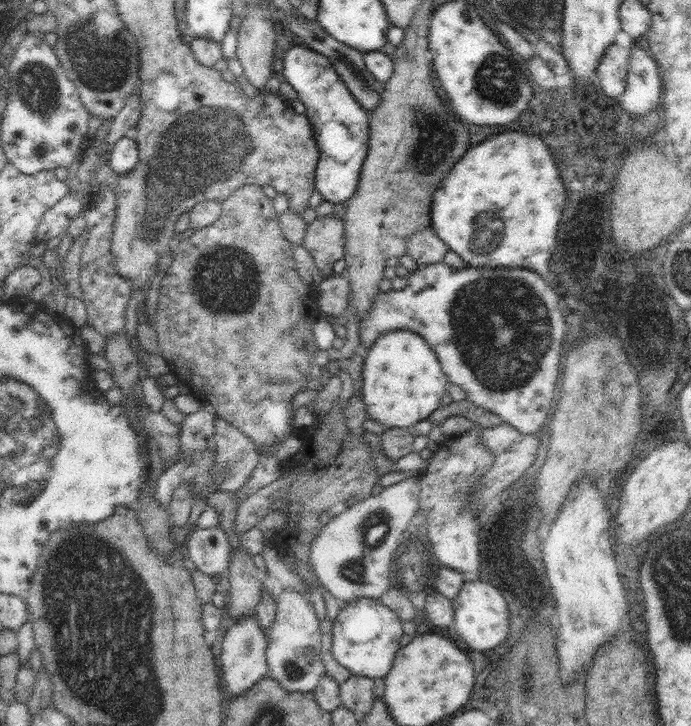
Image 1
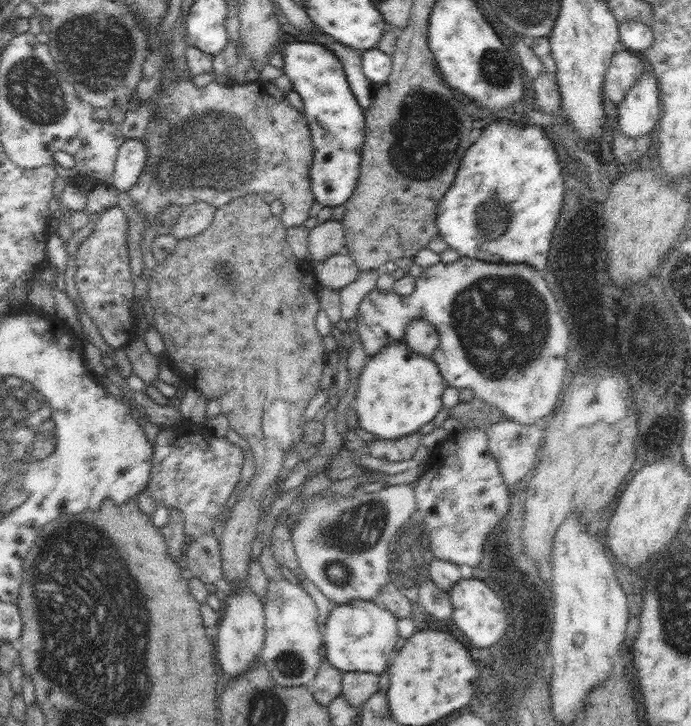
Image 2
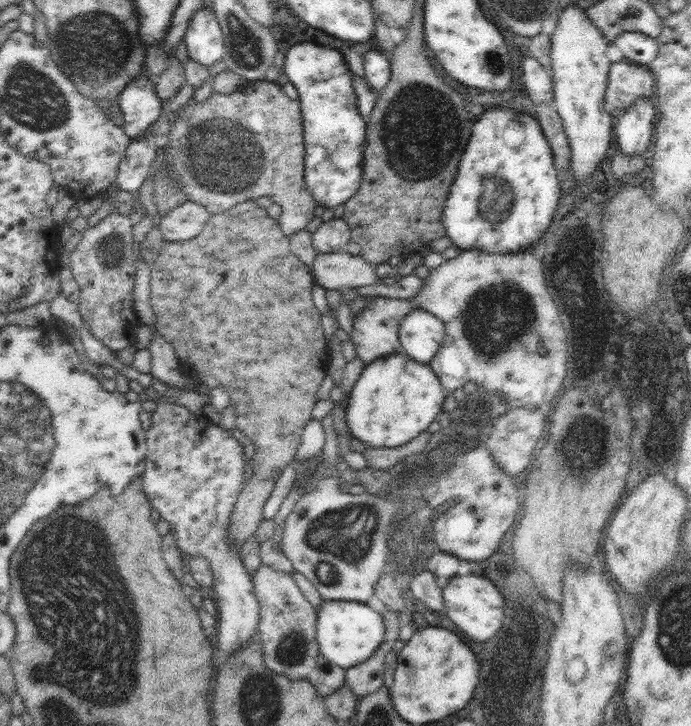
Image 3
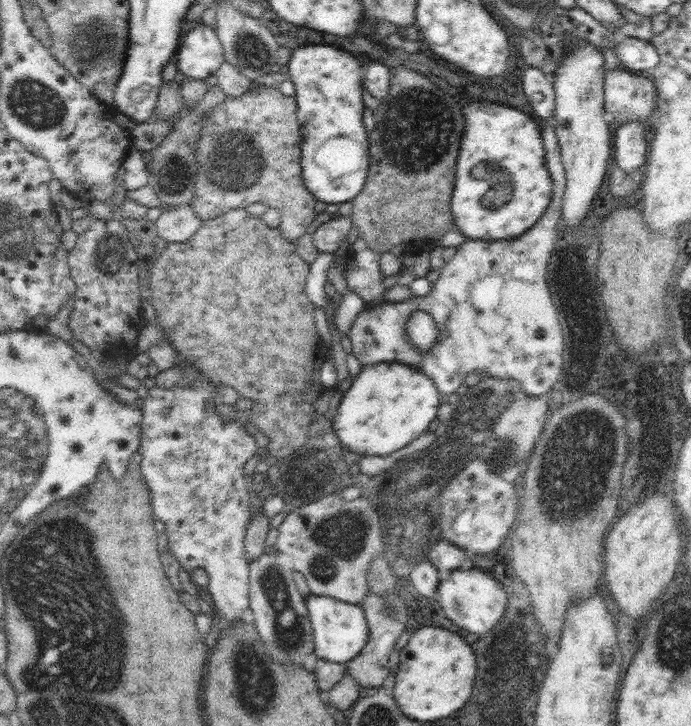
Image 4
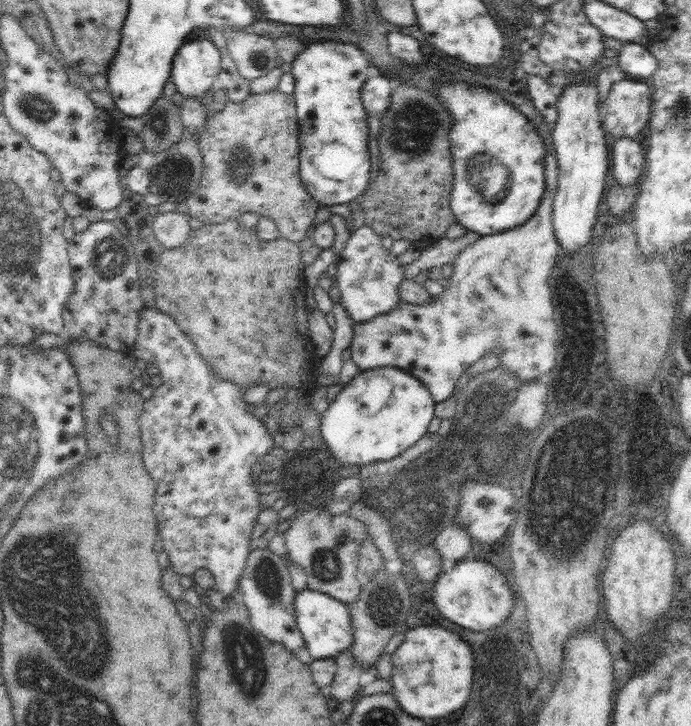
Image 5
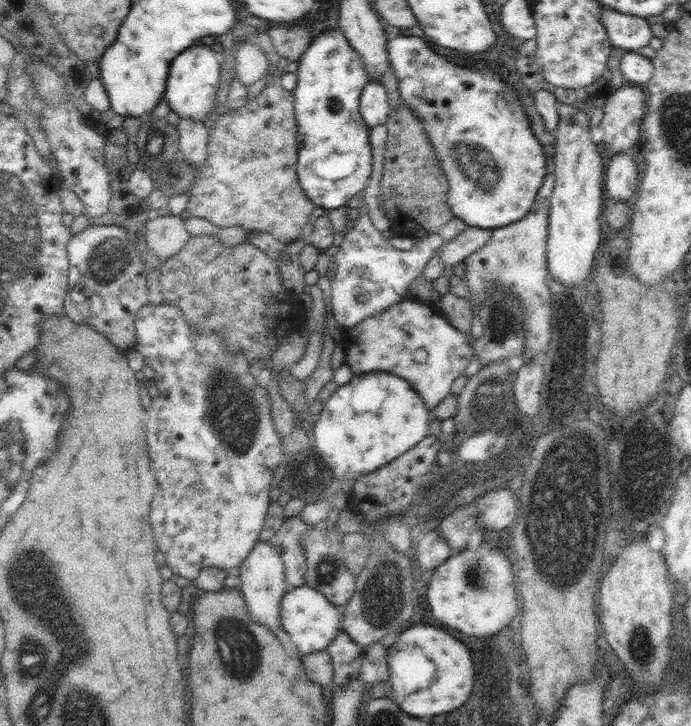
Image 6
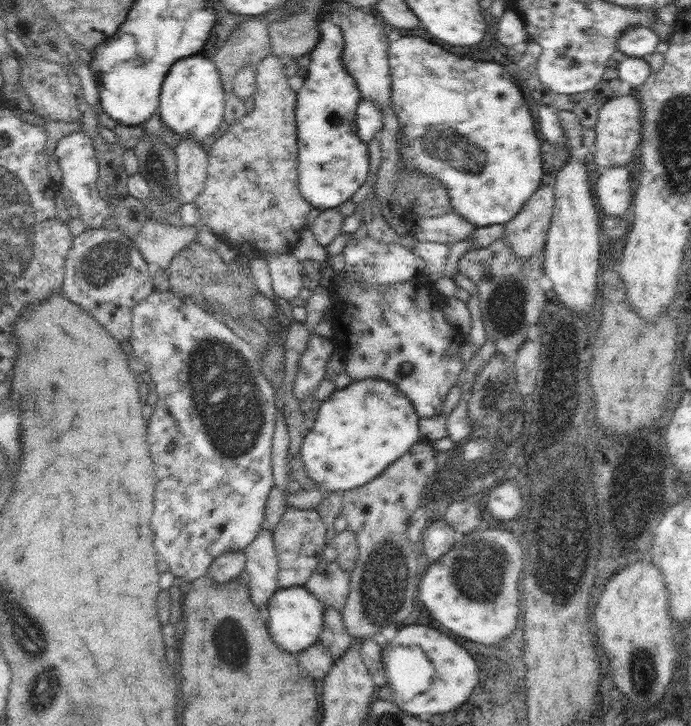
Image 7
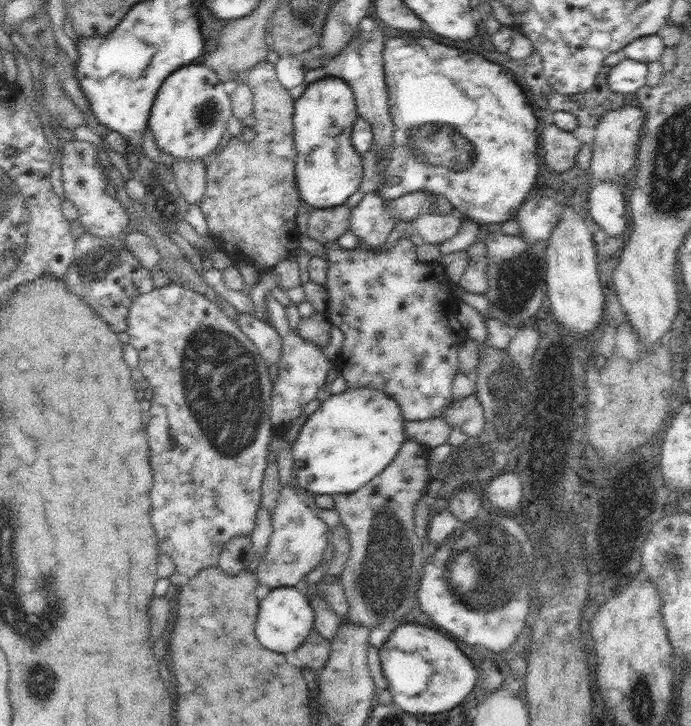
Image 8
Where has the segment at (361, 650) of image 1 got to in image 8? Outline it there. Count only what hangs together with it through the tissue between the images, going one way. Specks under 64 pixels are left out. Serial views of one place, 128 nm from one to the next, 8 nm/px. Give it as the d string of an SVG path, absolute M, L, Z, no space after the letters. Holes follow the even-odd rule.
M282 586L270 590L269 594L259 602L256 634L262 646L286 654L296 651L308 638L314 626L314 609L308 597L296 587Z

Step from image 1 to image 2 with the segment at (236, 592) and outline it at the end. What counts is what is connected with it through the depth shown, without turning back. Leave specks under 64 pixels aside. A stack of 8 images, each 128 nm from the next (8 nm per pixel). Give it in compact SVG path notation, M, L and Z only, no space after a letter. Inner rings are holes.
M250 193L219 207L214 220L212 220L212 224L204 232L187 239L178 240L176 246L174 246L174 250L168 252L165 258L165 261L162 260L162 262L156 264L148 280L149 301L154 309L155 326L165 346L164 355L168 356L170 362L174 362L174 366L180 366L180 370L184 374L188 374L188 378L184 378L184 382L188 382L188 386L199 389L208 398L208 401L218 400L220 402L221 413L228 418L229 428L235 430L243 437L253 452L255 461L254 476L248 486L244 488L244 492L239 496L238 502L232 508L227 524L222 528L219 535L221 538L220 552L222 555L224 579L229 582L231 588L240 588L240 586L247 584L246 579L248 579L250 571L248 564L250 564L251 560L252 543L257 537L256 528L262 522L260 515L264 493L268 491L270 484L276 482L276 479L284 473L286 451L292 448L294 443L303 440L305 426L307 425L304 413L306 413L306 407L308 407L309 402L320 388L322 369L327 359L323 348L323 338L317 330L314 327L308 328L307 326L302 326L302 322L296 322L296 318L294 318L294 314L302 314L302 310L306 310L306 304L301 302L298 296L306 293L306 285L310 280L309 267L292 252L286 238L286 228L284 228L281 217L272 214L270 205L264 201L261 193ZM232 374L276 374L276 376L232 376Z

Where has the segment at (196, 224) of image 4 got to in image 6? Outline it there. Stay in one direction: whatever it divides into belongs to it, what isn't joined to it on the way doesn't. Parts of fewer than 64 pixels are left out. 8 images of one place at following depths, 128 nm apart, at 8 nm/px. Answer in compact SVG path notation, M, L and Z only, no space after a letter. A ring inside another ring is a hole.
M167 212L151 217L146 224L148 247L164 260L177 255L191 234L186 229L181 215Z

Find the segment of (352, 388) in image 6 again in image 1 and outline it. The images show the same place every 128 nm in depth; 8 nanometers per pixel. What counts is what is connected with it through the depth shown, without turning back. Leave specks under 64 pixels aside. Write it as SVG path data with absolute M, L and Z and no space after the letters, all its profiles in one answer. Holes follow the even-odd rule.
M412 330L384 333L374 339L374 345L368 349L362 370L362 401L368 418L384 423L385 428L406 429L428 418L441 406L448 385L434 349Z

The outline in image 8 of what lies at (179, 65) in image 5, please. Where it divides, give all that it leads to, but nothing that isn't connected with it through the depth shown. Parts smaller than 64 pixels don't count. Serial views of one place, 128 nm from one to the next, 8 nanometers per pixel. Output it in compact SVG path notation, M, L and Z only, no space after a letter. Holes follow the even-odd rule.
M186 64L174 70L158 90L153 103L148 127L160 149L175 157L175 160L200 160L206 154L222 146L223 134L233 114L224 82L206 64Z

